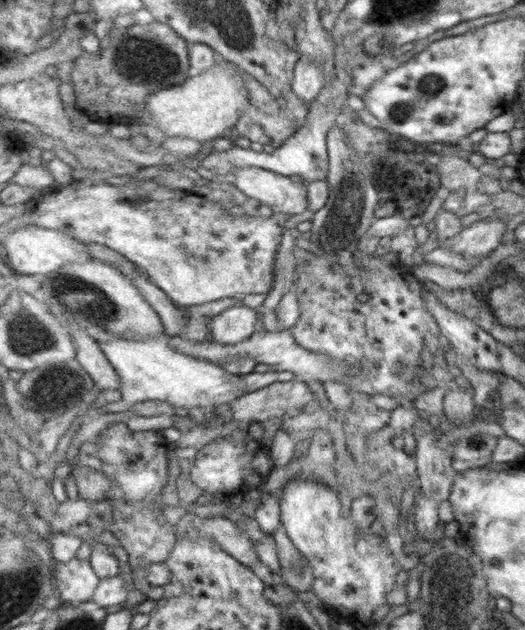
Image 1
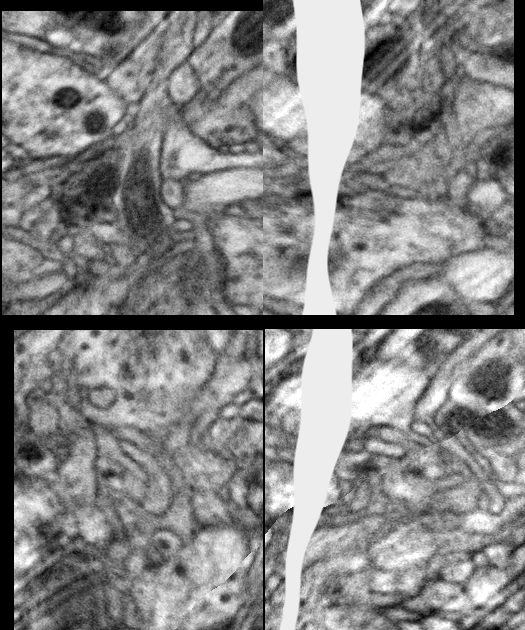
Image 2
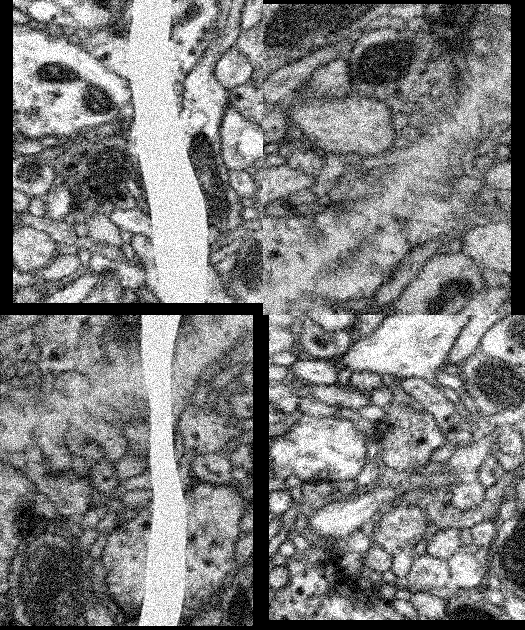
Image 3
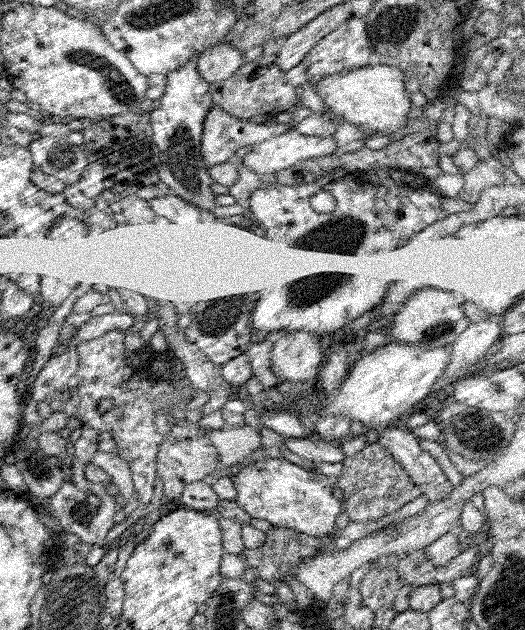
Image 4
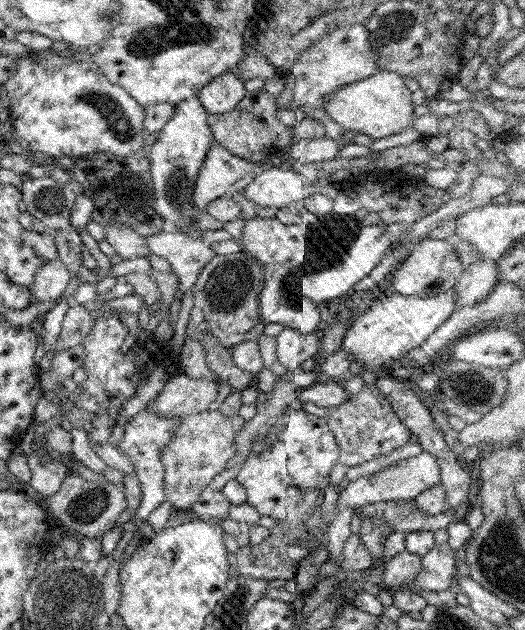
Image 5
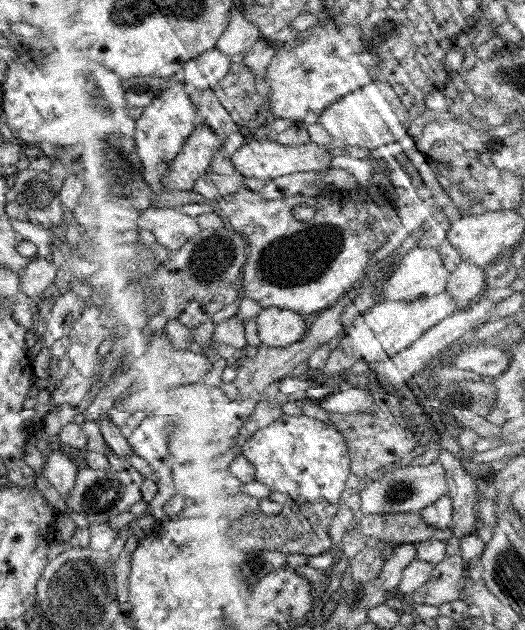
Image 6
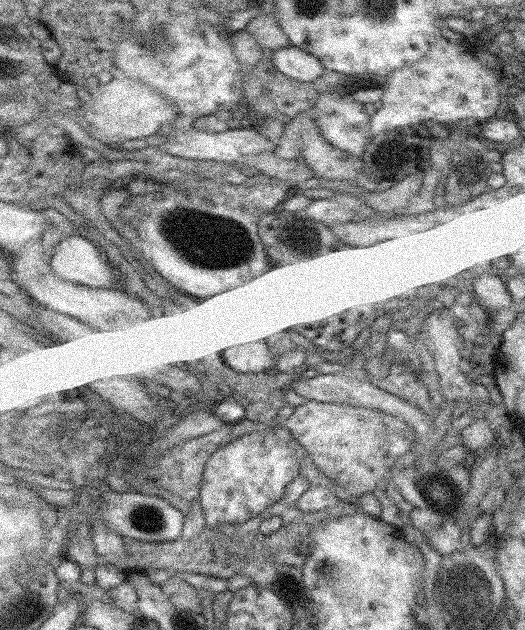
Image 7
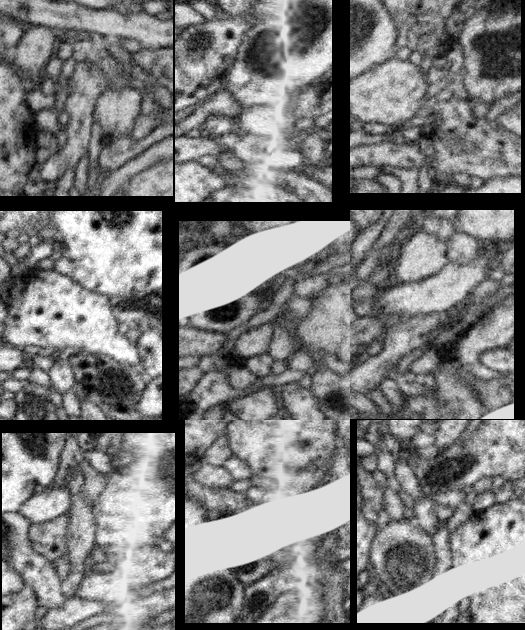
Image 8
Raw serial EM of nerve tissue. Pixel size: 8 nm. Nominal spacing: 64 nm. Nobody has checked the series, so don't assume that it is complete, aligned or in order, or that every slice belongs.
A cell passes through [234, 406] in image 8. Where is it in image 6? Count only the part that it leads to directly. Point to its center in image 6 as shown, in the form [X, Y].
[444, 586]

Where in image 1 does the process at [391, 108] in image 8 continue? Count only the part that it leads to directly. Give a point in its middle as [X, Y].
[207, 106]

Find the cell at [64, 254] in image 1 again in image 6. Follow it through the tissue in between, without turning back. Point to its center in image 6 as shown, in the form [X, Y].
[482, 240]

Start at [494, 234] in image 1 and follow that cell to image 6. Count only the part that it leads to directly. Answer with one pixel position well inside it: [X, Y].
[41, 273]

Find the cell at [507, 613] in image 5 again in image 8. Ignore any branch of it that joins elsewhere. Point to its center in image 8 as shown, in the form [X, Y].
[302, 404]

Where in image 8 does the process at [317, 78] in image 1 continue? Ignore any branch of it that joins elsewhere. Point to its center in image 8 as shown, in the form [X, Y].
[54, 502]

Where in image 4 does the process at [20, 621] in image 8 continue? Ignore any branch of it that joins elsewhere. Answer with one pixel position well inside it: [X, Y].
[223, 135]

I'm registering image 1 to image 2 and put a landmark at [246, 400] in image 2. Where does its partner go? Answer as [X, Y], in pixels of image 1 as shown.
[263, 371]

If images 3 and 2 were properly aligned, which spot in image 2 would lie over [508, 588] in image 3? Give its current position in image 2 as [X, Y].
[523, 610]

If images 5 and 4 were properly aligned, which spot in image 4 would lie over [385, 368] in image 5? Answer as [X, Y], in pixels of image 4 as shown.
[390, 418]

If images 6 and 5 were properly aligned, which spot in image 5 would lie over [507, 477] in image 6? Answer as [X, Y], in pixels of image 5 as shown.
[495, 468]

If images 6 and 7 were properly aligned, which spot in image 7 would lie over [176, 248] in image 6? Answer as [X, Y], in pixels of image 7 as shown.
[333, 227]

